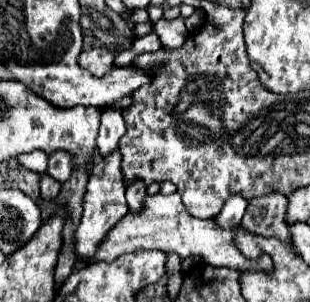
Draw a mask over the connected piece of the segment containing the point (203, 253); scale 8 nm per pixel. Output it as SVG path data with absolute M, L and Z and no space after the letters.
M147 195L145 205L139 213L127 213L105 237L105 241L99 245L95 257L91 261L115 261L119 255L133 253L137 249L159 249L159 251L173 251L179 257L199 257L203 263L213 267L229 267L237 271L269 271L273 269L273 263L267 255L263 255L257 261L249 261L241 255L241 251L233 243L233 229L219 229L213 225L213 219L195 219L187 213L187 209L181 203L181 195Z

